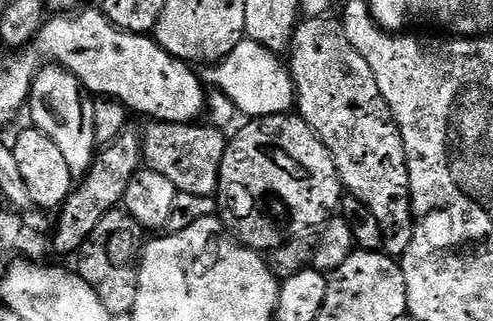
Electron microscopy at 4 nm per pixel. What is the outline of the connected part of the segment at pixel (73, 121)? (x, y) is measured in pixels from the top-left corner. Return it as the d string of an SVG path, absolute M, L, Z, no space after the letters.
M58 65L40 67L31 86L29 111L30 107L30 122L38 127L41 133L48 135L53 145L57 145L57 149L61 149L61 154L65 157L72 176L86 175L97 150L93 133L95 104L85 94L83 86L79 84L79 78Z

